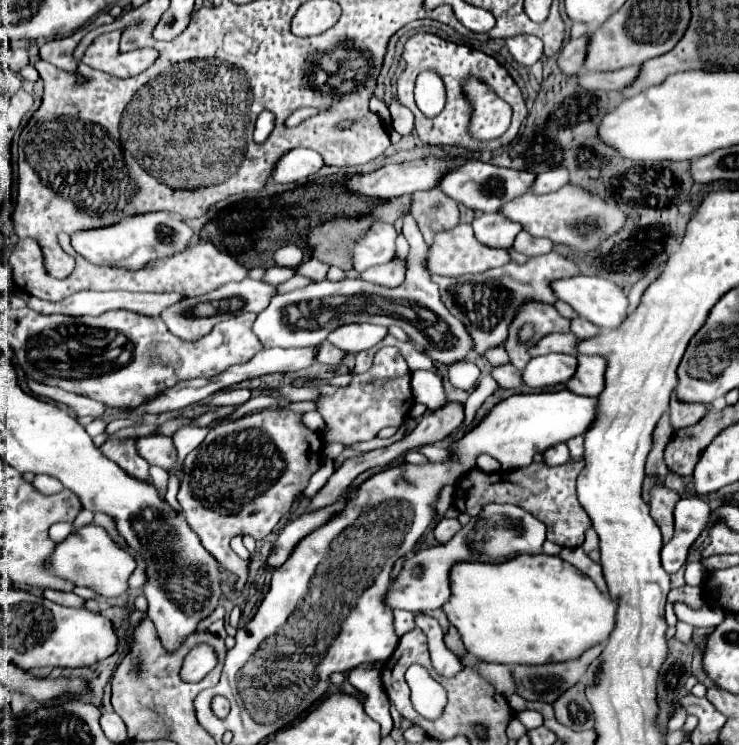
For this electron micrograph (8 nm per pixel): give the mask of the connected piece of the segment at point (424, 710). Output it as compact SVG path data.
M414 664L408 669L405 679L411 691L410 699L415 710L429 720L439 718L447 706L445 688L437 680L433 680L431 674L419 664Z

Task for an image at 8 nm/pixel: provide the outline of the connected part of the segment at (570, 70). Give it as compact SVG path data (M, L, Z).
M587 36L573 38L559 52L559 68L565 74L577 74L583 68L585 56L587 56Z

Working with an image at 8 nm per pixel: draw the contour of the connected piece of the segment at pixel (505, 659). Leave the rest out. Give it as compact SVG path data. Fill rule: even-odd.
M521 554L503 564L461 562L451 570L451 600L443 606L449 622L459 630L469 654L499 664L569 662L585 650L605 644L613 626L617 600L599 592L595 582L559 556Z

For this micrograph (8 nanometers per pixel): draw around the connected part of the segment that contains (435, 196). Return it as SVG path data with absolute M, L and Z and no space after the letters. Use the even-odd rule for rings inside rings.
M435 188L429 192L413 194L411 216L415 218L427 244L433 242L433 236L443 230L453 230L459 224L459 208L453 198L447 198L443 190Z

